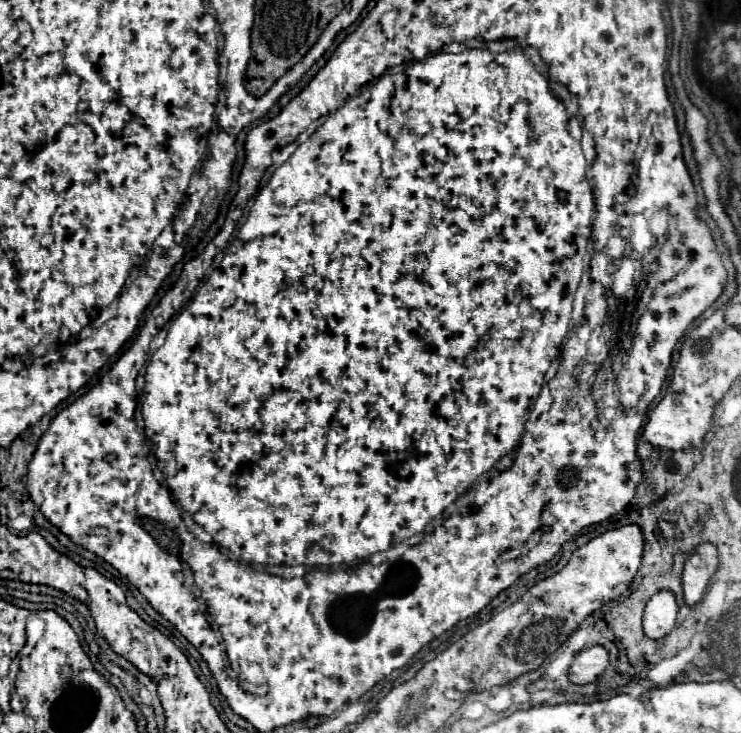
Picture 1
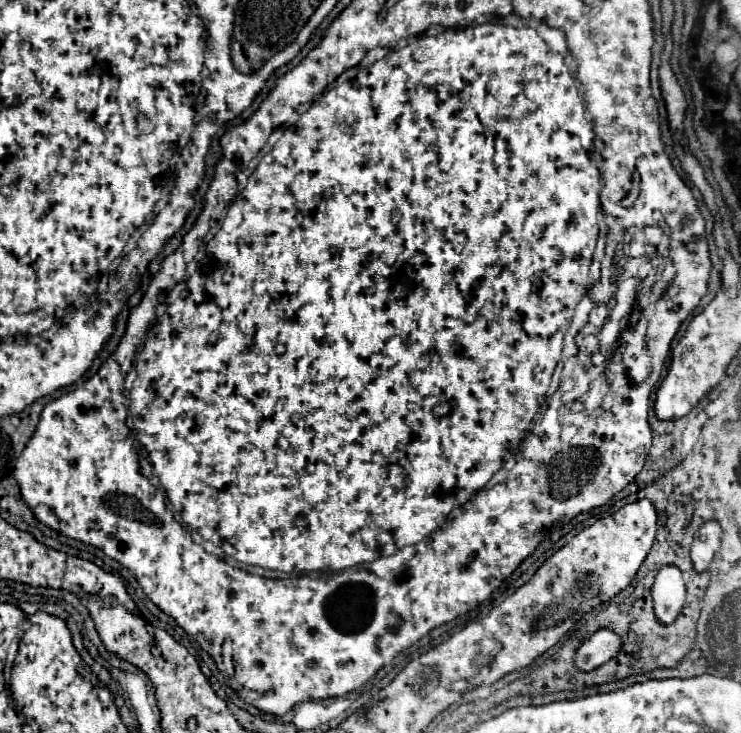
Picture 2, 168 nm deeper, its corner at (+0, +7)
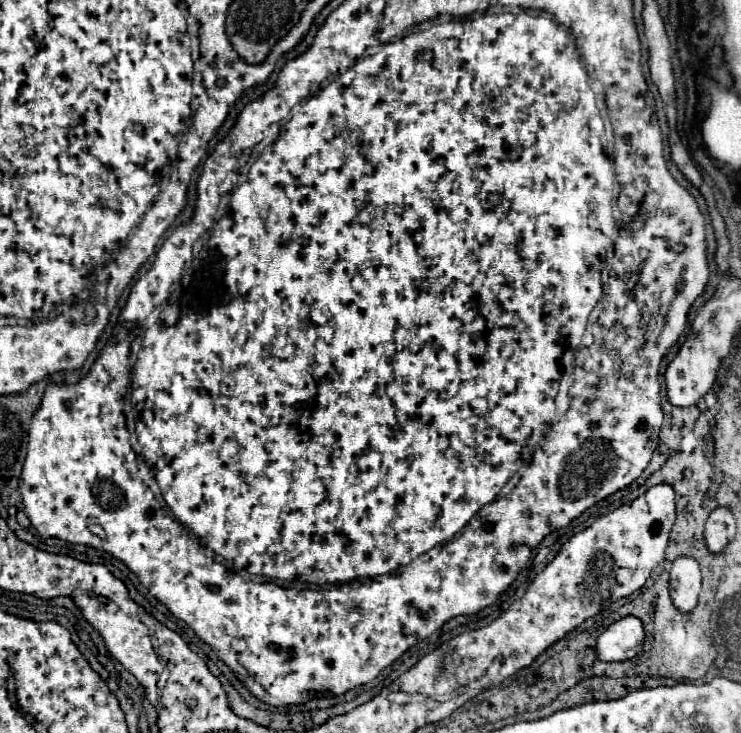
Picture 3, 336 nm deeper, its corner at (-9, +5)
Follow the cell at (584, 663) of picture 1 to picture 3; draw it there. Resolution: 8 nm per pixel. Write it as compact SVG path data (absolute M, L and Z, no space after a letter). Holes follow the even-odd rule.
M633 615L621 617L597 637L597 655L603 661L627 661L641 651L643 639L641 619Z

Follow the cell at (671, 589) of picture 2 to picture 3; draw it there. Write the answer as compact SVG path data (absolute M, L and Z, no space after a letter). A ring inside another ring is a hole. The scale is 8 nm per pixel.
M677 557L669 579L671 599L681 611L691 611L697 605L701 591L701 569L693 557Z

